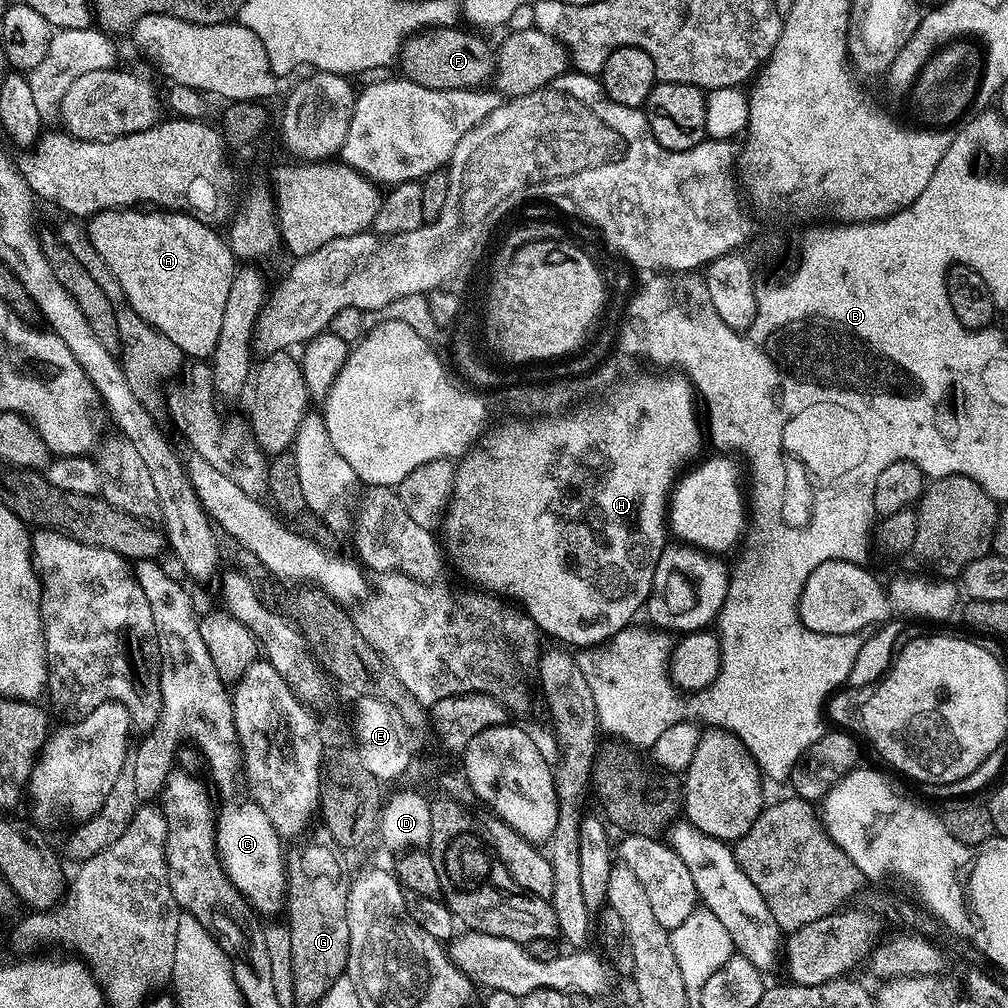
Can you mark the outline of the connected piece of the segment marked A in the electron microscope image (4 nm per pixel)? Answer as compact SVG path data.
M113 210L111 212L99 212L87 221L88 237L90 242L94 242L94 250L98 250L98 254L102 258L102 262L106 262L106 266L110 270L110 274L116 276L116 280L122 286L124 298L127 307L137 312L143 320L150 326L154 326L166 338L170 338L170 342L174 342L174 346L178 346L178 350L183 352L185 357L192 360L207 361L211 357L214 346L218 346L218 334L222 331L222 317L226 315L226 298L230 298L230 286L234 282L238 271L238 261L232 254L229 241L219 236L212 228L204 225L203 219L195 216L187 215L183 212L172 212L163 210Z

